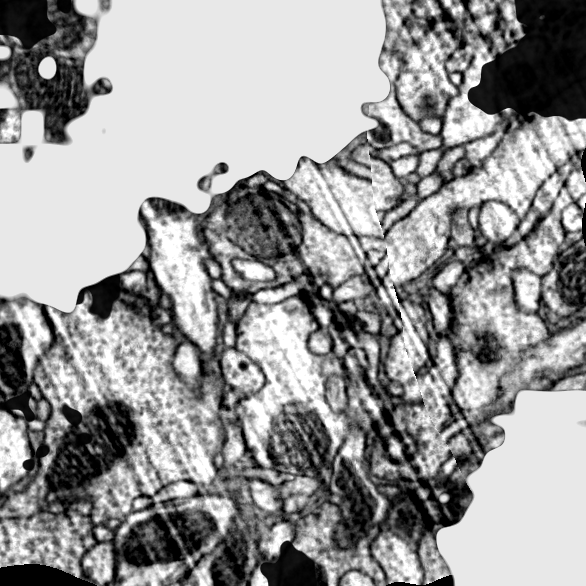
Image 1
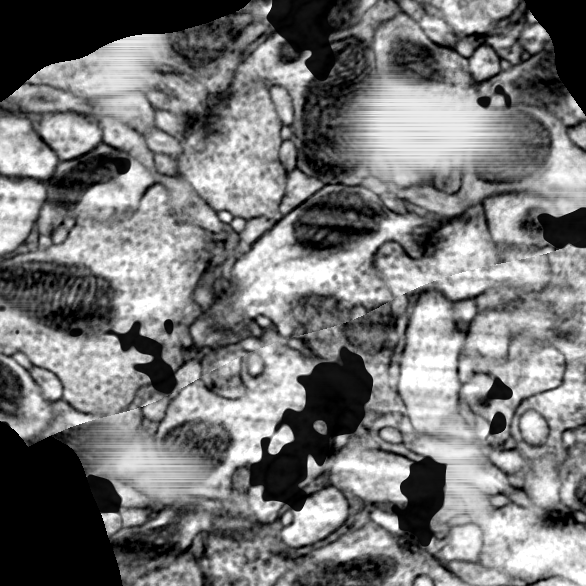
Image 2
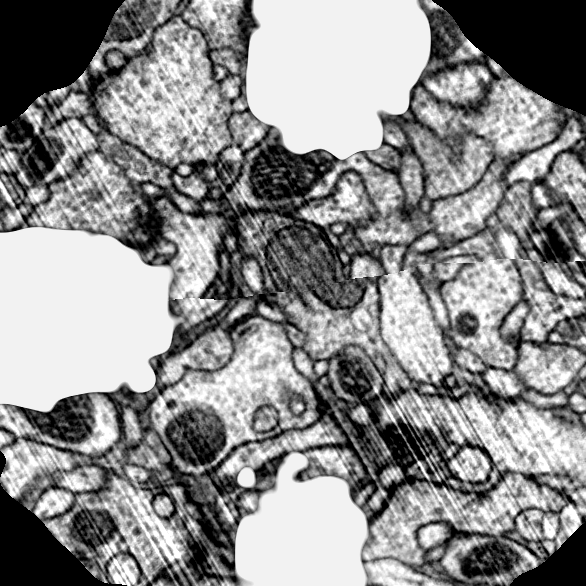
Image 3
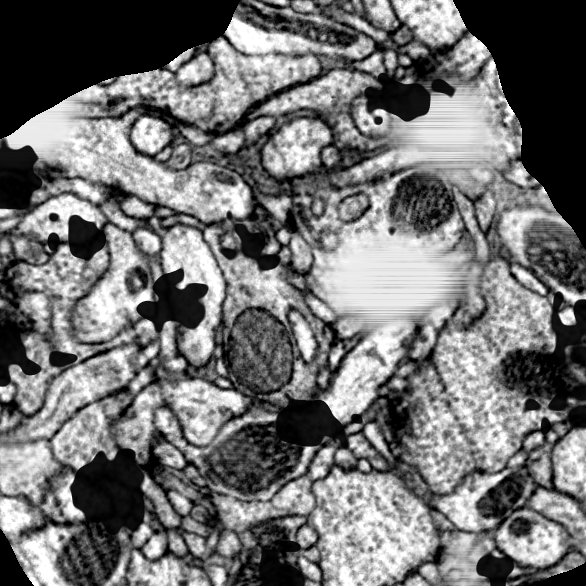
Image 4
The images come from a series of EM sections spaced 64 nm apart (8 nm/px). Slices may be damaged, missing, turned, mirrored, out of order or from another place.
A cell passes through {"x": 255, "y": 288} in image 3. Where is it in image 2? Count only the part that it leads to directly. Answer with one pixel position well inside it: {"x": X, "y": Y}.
{"x": 327, "y": 247}

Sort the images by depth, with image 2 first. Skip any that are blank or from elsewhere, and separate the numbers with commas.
2, 1, 4, 3

